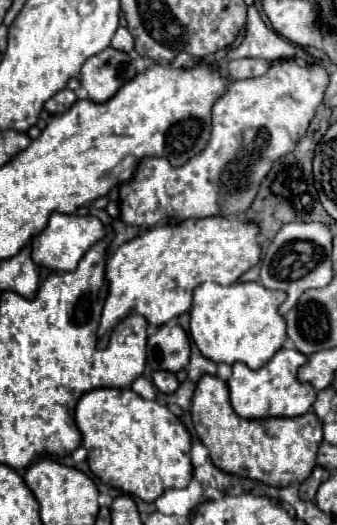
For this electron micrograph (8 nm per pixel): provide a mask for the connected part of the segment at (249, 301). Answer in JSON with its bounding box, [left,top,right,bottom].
[191,283,285,369]

